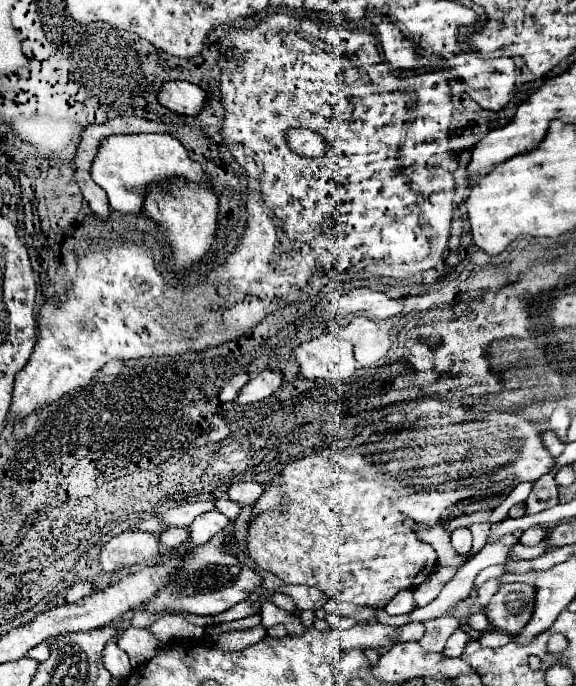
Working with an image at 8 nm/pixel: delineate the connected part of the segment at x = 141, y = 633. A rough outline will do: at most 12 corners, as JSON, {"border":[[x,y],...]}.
{"border":[[126,628],[116,638],[132,668],[154,658],[162,642],[148,630]]}

